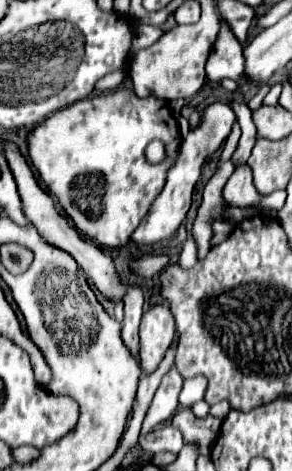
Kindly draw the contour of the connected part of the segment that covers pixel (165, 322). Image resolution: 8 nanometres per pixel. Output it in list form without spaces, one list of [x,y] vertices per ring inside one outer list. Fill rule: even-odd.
[[[153,305],[143,313],[139,327],[139,361],[145,373],[153,373],[169,349],[175,333],[175,319],[169,307]]]

